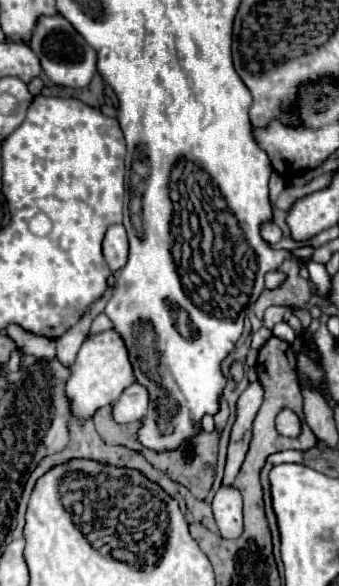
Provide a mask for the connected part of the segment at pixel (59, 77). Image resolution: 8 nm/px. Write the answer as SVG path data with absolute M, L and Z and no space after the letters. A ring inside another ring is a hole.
M39 16L31 34L29 46L37 54L43 72L55 84L69 88L85 88L97 72L97 52L85 42L85 38L61 16Z

